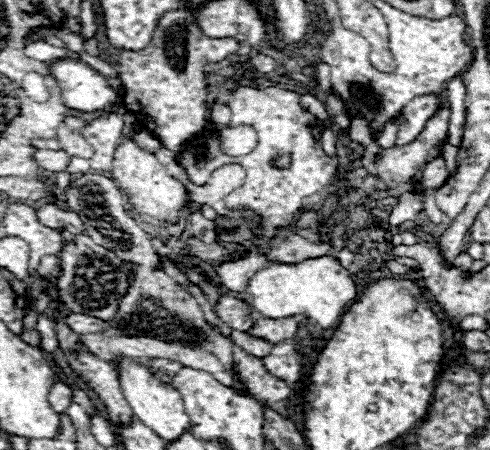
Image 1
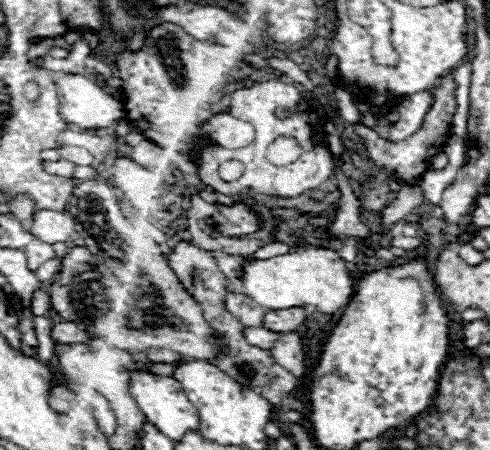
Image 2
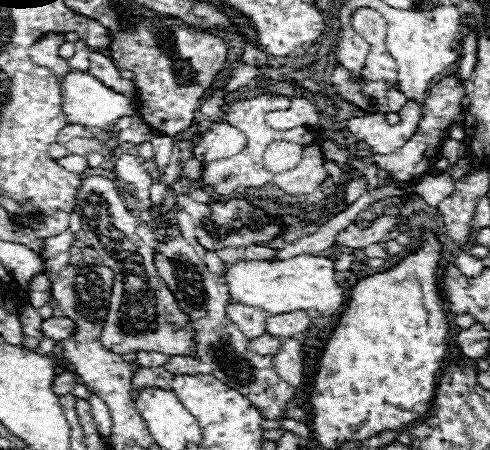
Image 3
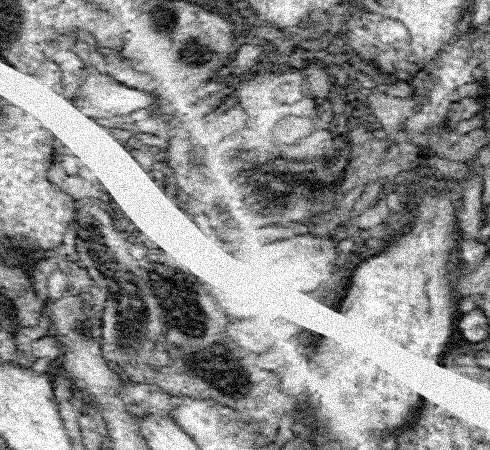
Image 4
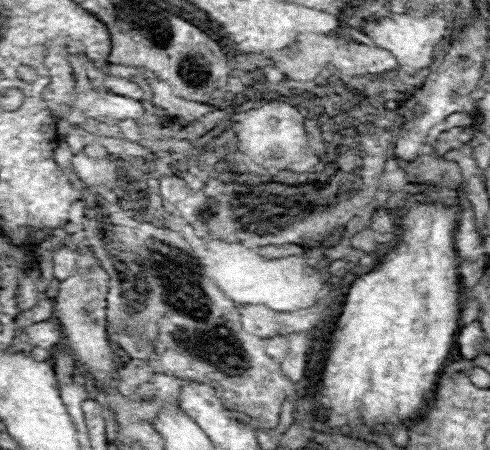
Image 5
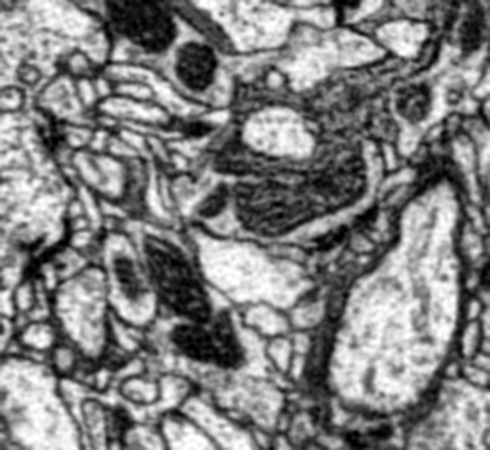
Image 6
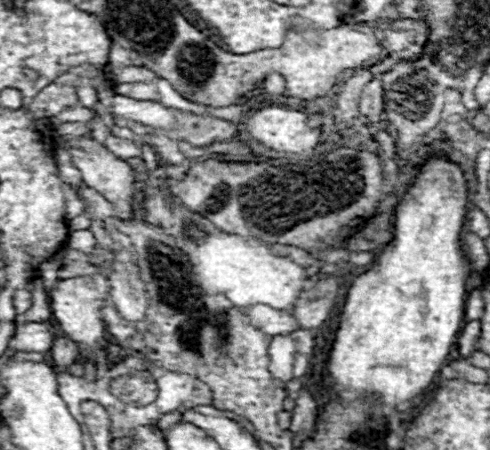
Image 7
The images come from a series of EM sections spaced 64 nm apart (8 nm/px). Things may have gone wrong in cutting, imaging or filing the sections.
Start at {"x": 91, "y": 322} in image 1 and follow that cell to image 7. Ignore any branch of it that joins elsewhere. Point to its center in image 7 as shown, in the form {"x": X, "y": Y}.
{"x": 29, "y": 338}

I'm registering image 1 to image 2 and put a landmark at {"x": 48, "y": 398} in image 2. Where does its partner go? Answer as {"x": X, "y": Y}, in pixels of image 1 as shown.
{"x": 51, "y": 390}

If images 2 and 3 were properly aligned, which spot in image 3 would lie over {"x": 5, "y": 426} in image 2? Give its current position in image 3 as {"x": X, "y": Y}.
{"x": 8, "y": 419}

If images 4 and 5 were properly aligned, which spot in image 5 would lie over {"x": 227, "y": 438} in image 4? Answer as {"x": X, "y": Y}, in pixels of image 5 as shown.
{"x": 230, "y": 421}

